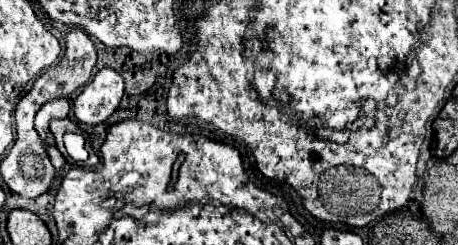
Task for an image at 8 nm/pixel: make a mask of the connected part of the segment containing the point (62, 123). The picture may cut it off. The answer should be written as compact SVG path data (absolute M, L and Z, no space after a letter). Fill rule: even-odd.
M57 118L57 120L51 120L51 132L53 132L55 140L57 140L59 152L61 152L67 160L71 160L69 154L65 152L65 146L63 146L63 134L65 134L65 132L81 132L79 124L73 122L73 120L69 120L69 118Z

